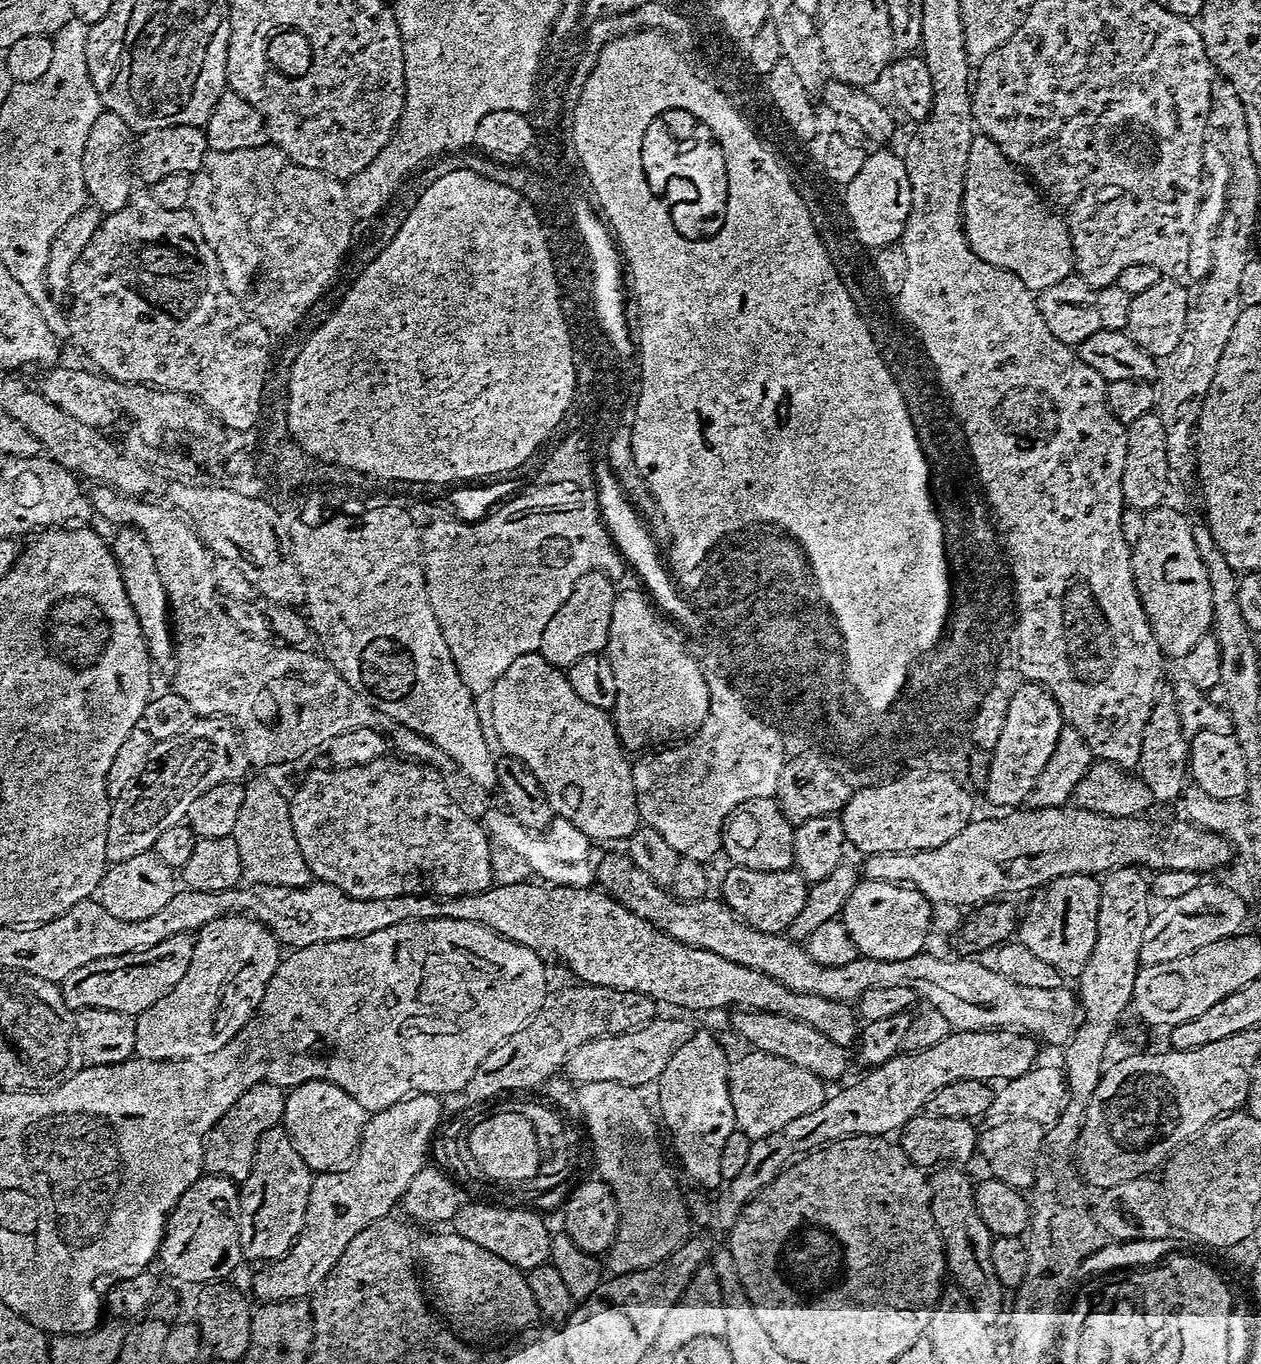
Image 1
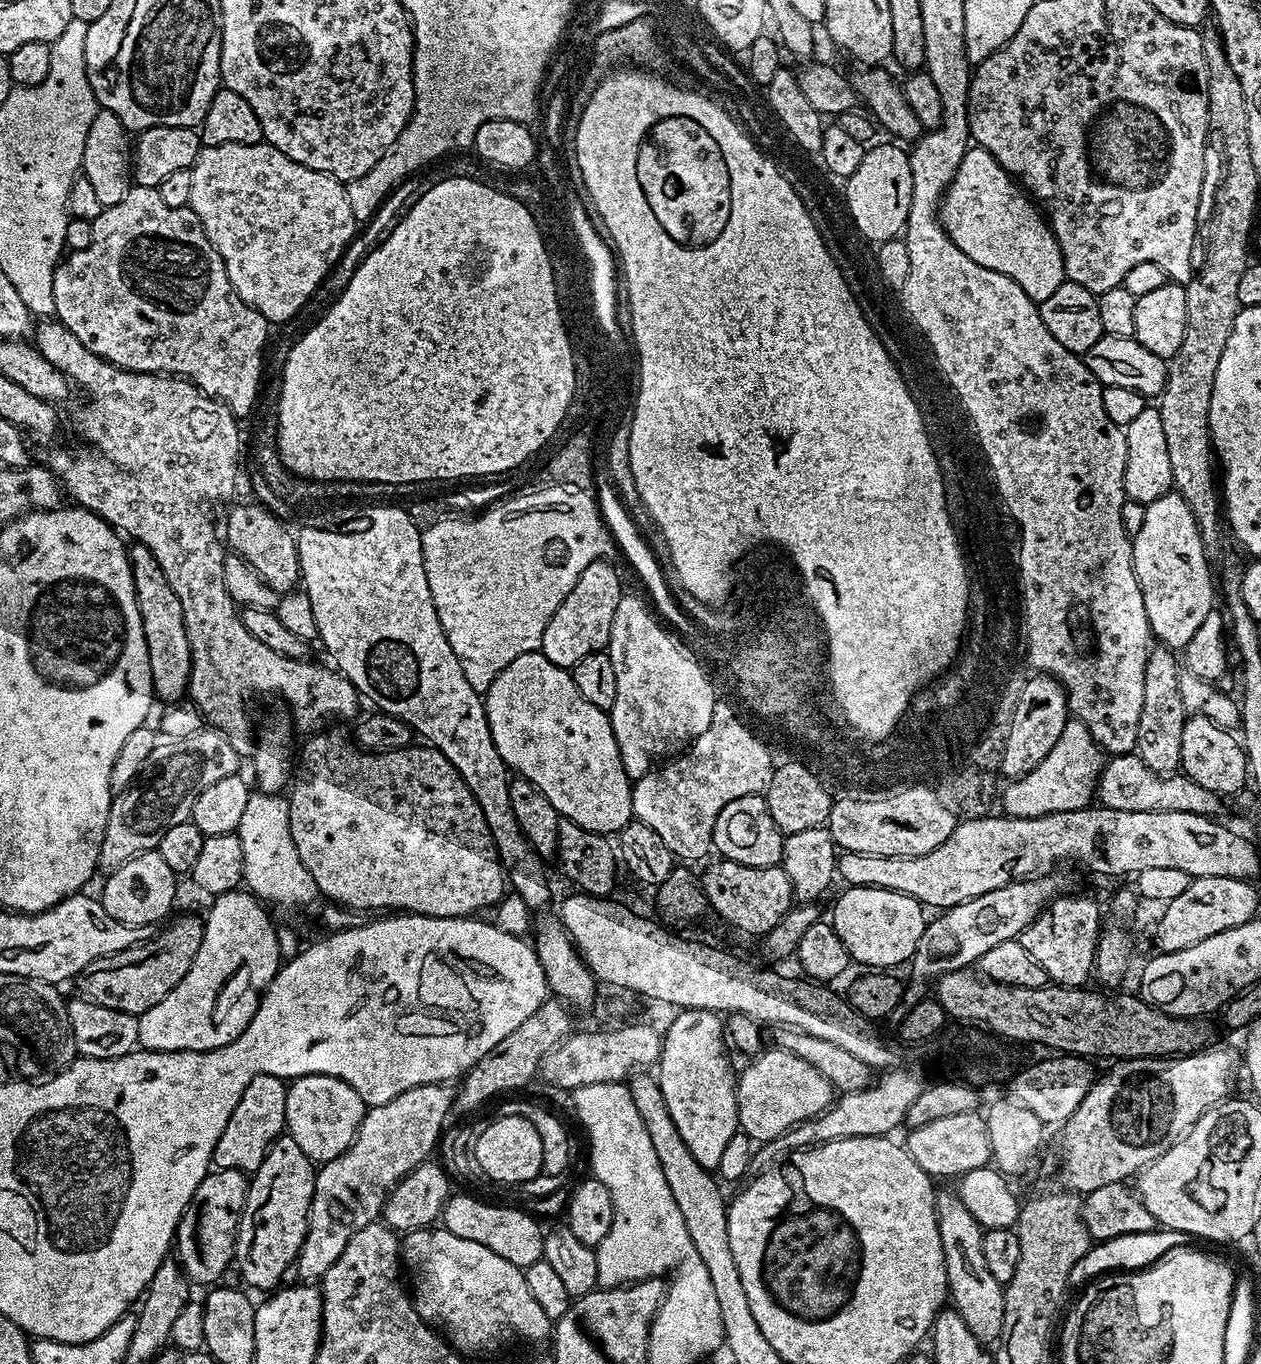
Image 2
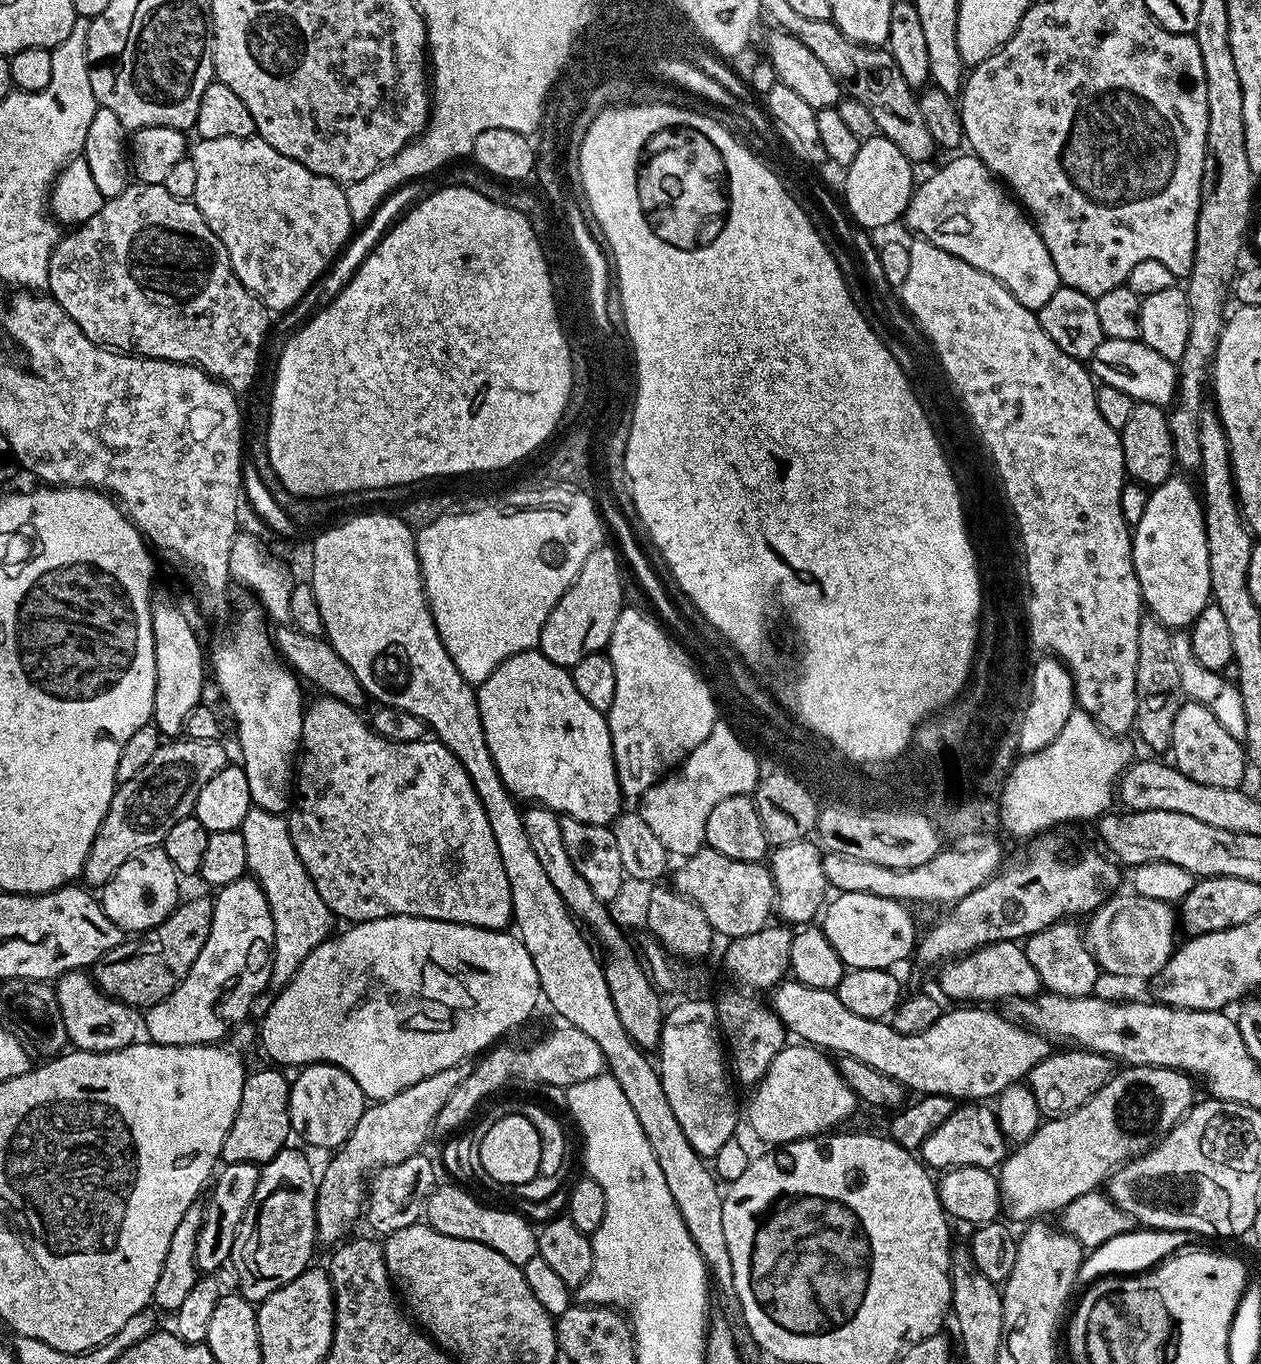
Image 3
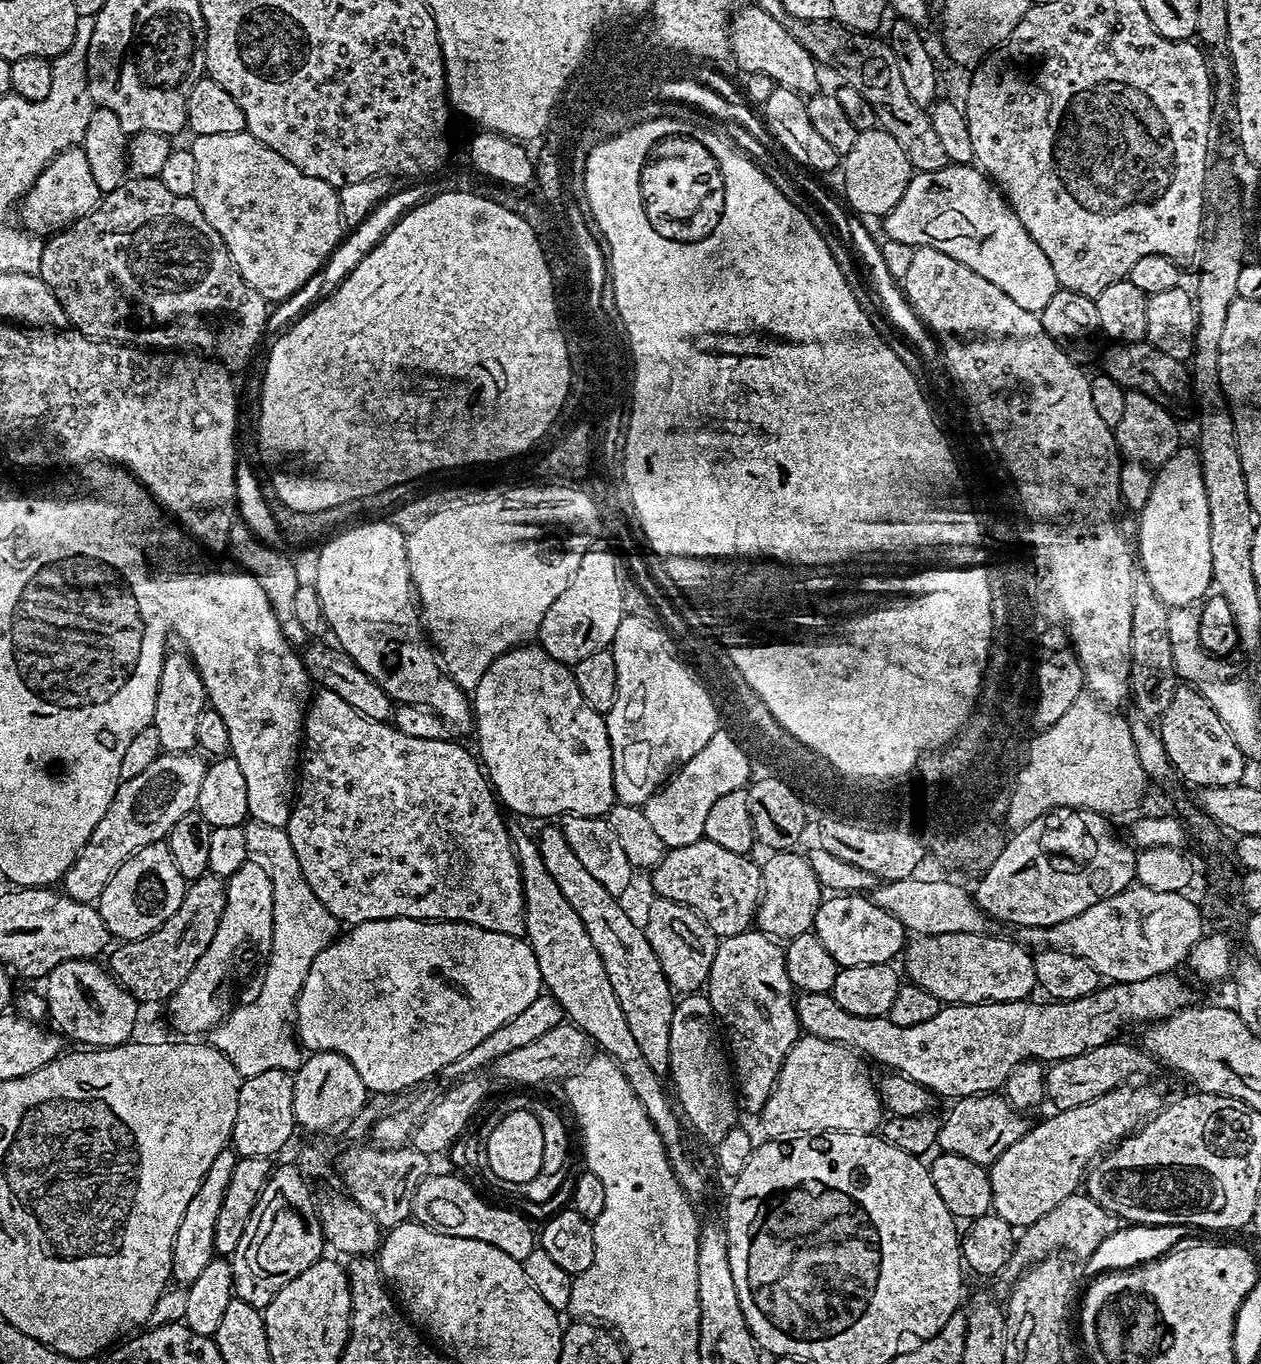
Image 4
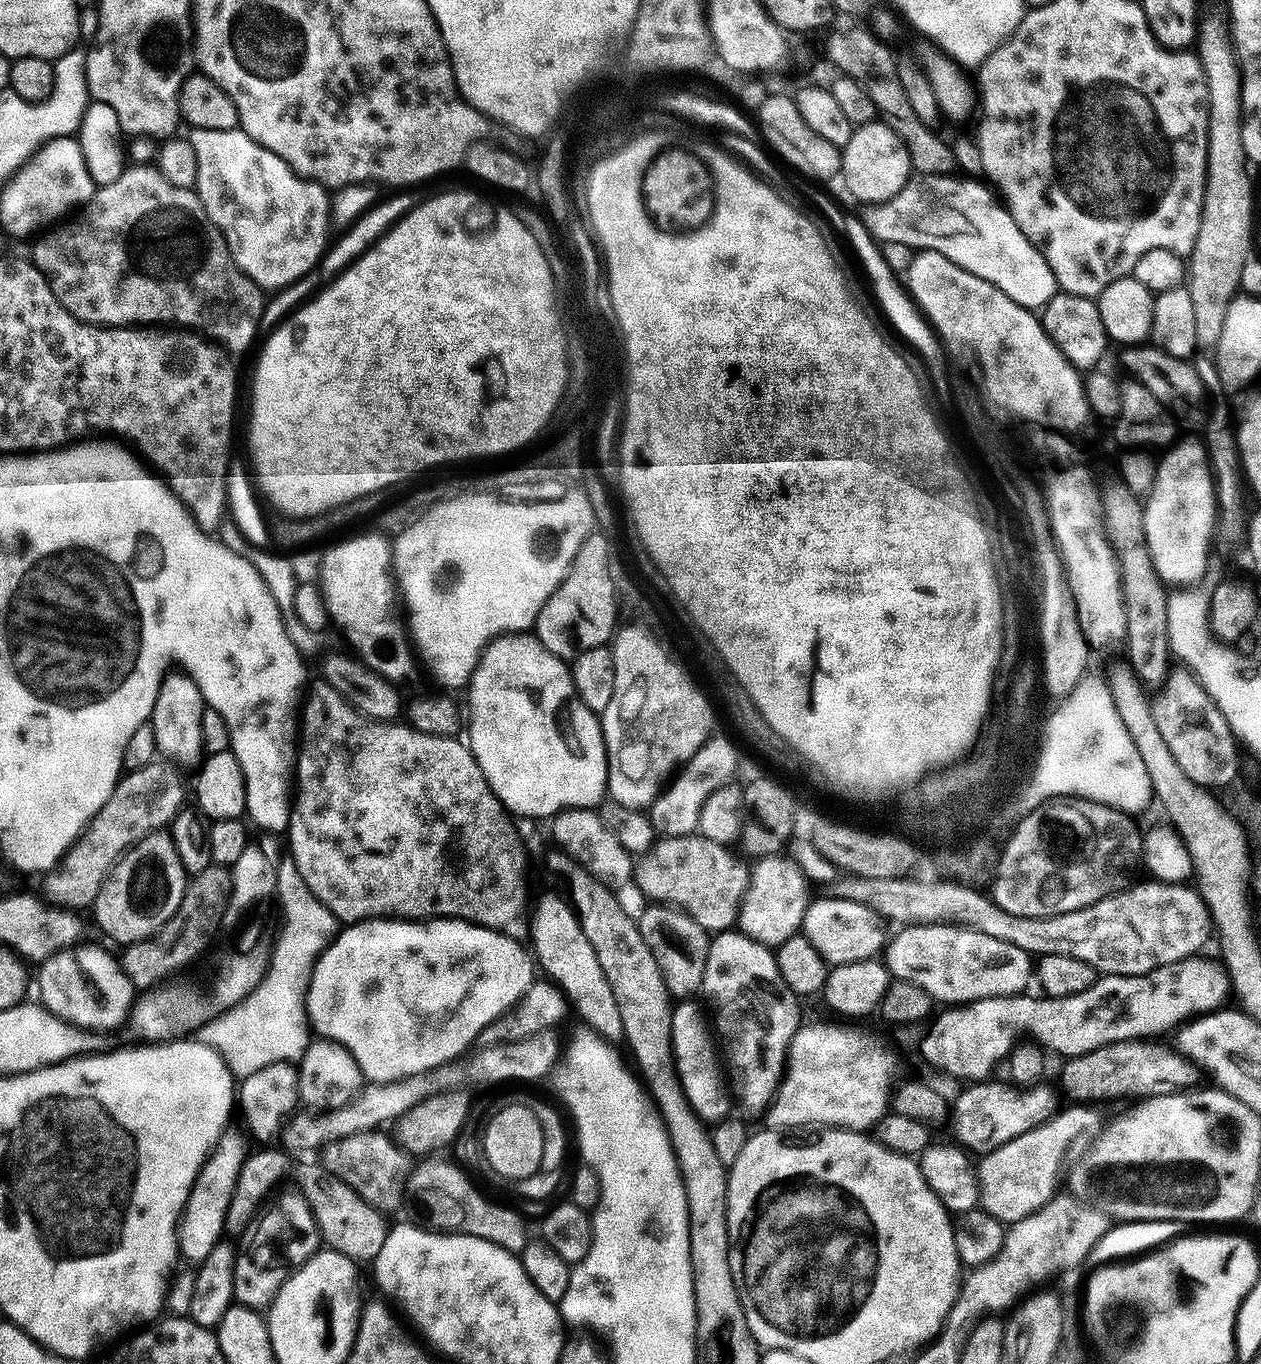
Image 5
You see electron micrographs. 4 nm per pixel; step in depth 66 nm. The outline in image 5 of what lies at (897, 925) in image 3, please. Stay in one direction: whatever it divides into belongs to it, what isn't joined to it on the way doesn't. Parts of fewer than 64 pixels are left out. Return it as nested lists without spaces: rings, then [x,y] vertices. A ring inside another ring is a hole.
[[[829,894],[823,898],[824,900],[813,899],[809,903],[802,925],[802,934],[811,942],[814,950],[818,950],[821,958],[832,966],[873,959],[886,942],[881,917],[858,902],[846,901]]]

